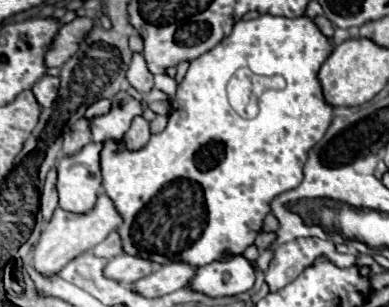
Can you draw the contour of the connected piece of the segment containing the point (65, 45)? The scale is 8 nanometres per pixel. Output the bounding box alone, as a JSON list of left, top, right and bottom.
[44,18,92,68]

